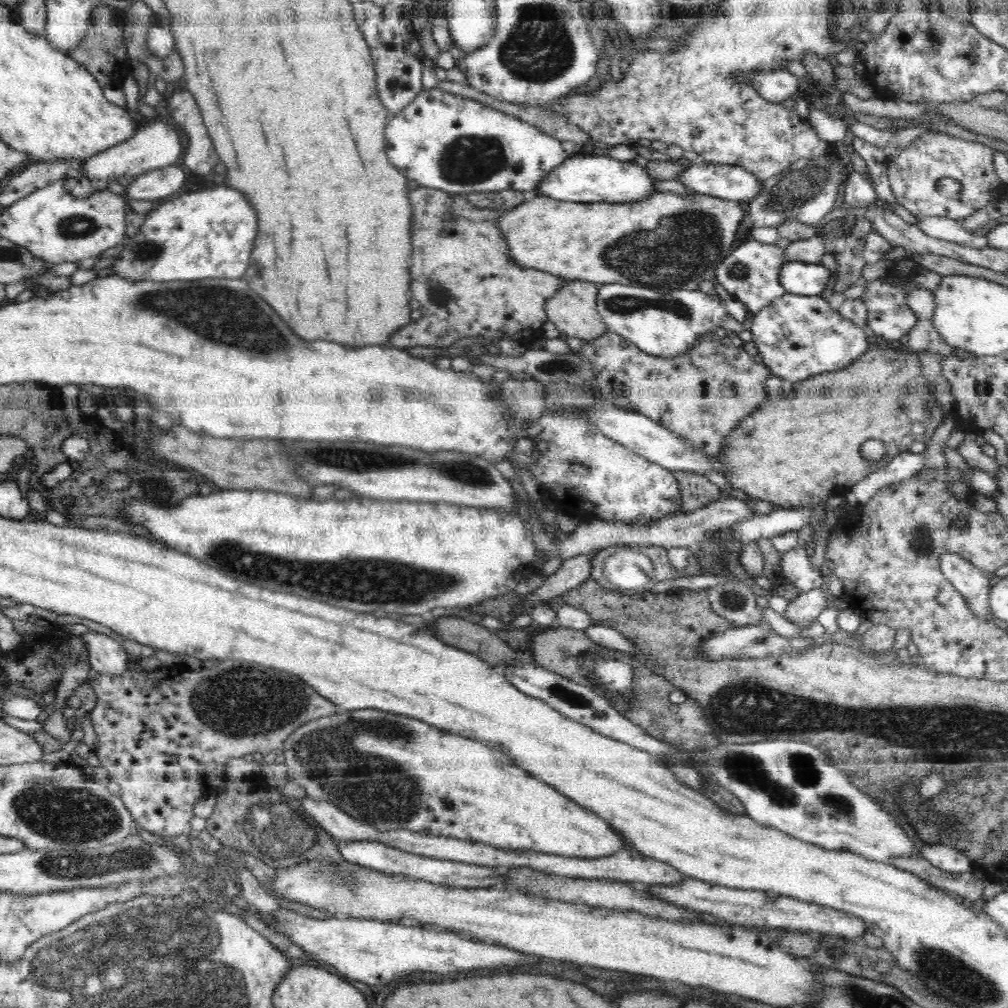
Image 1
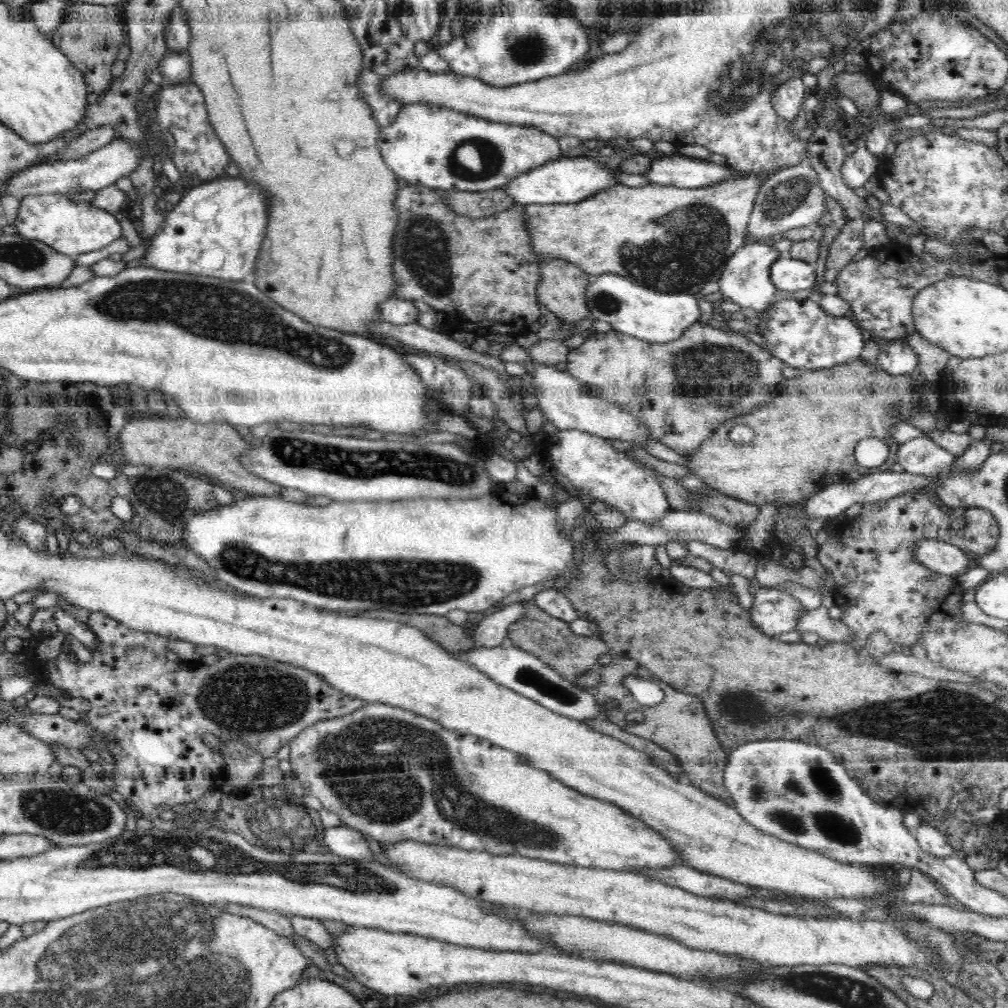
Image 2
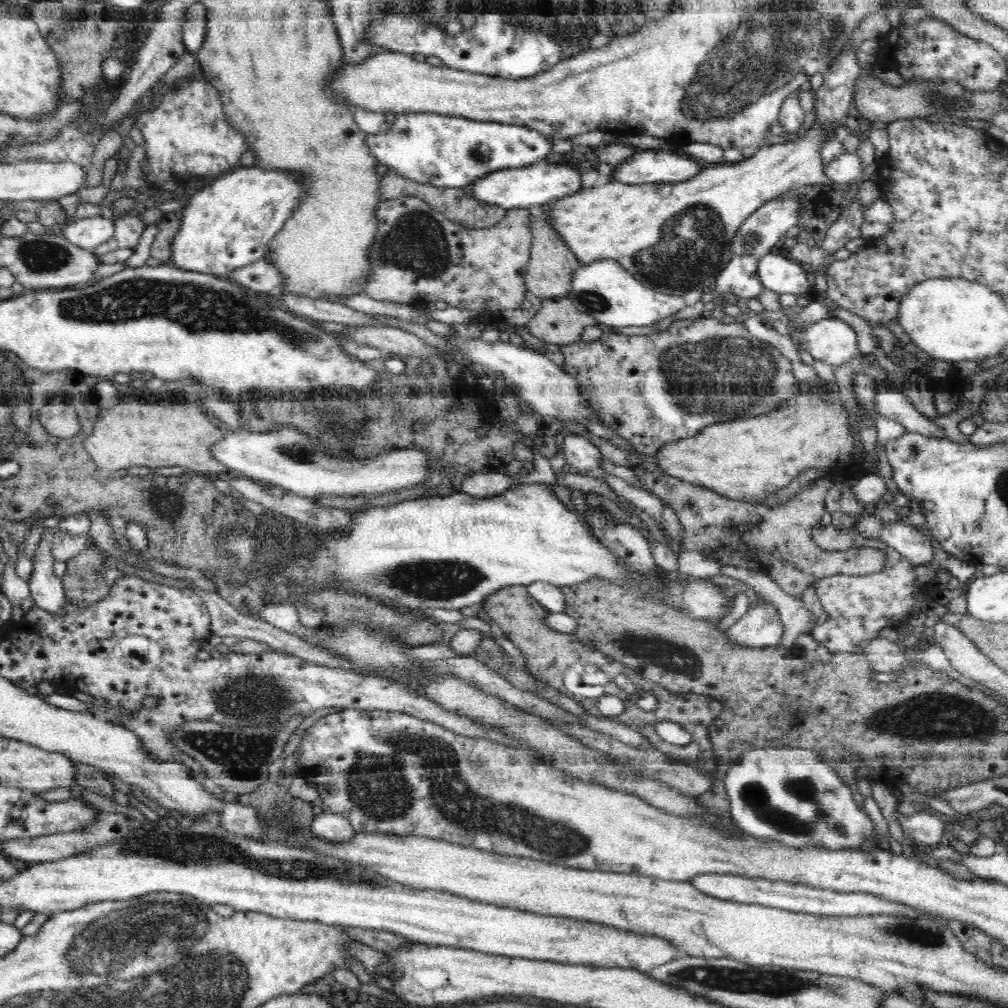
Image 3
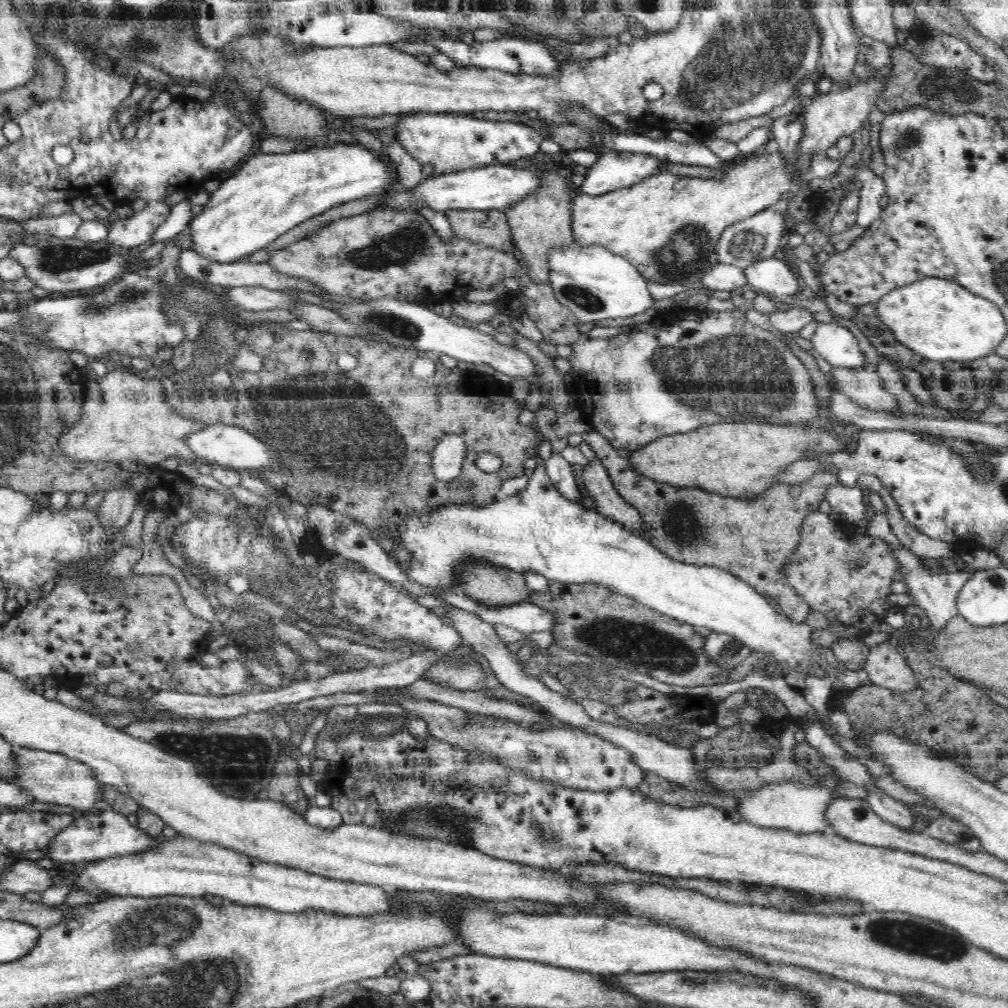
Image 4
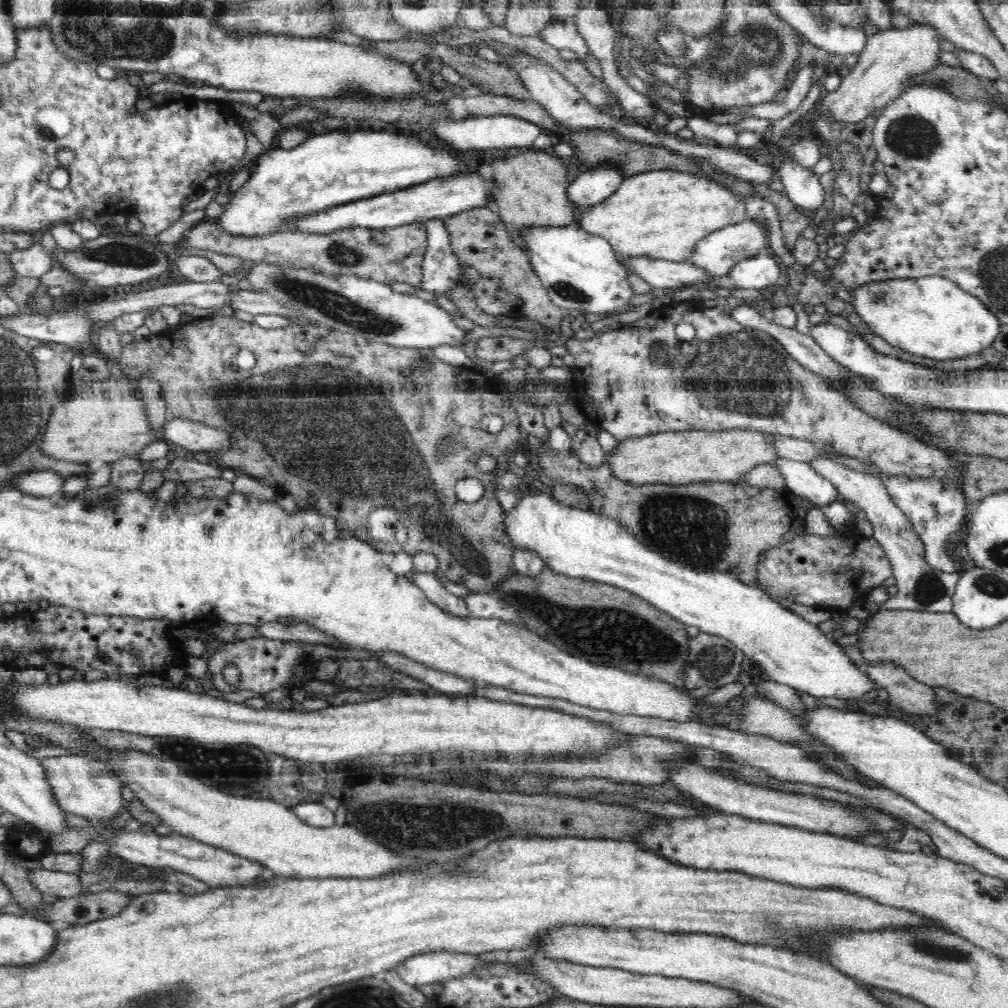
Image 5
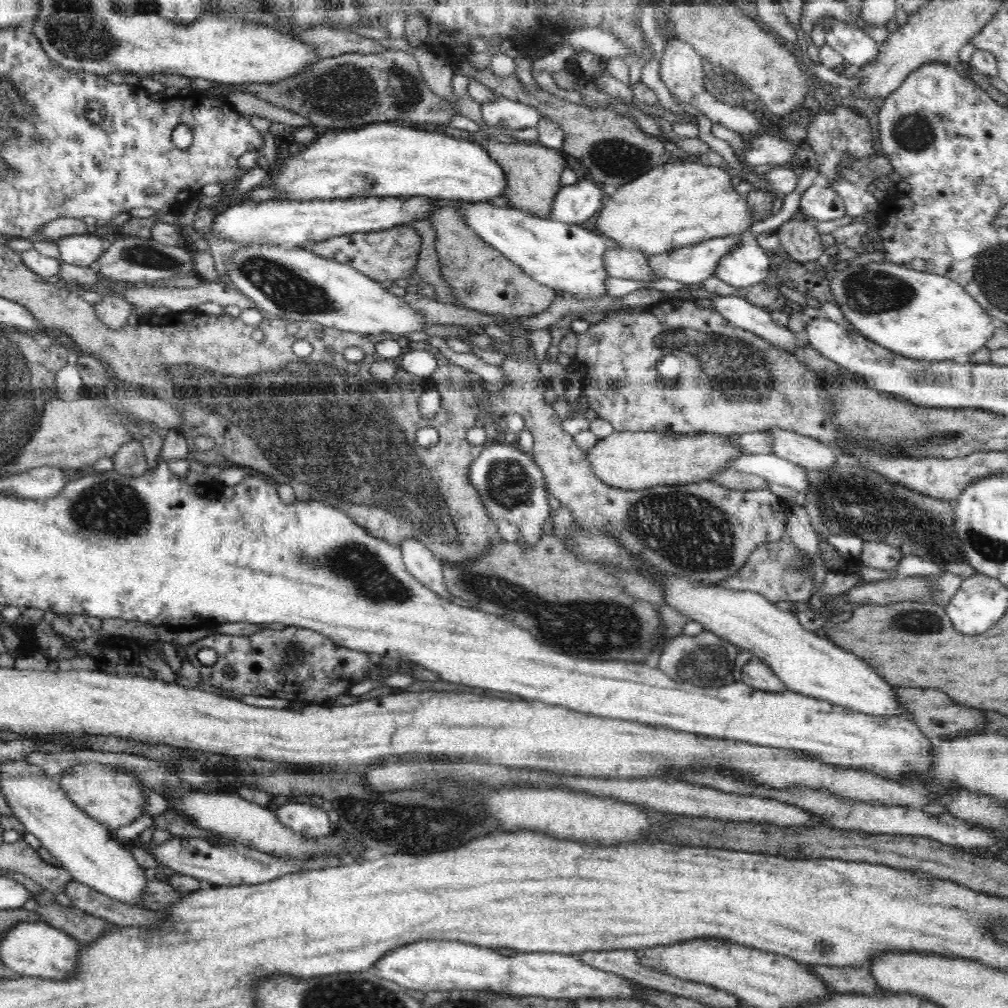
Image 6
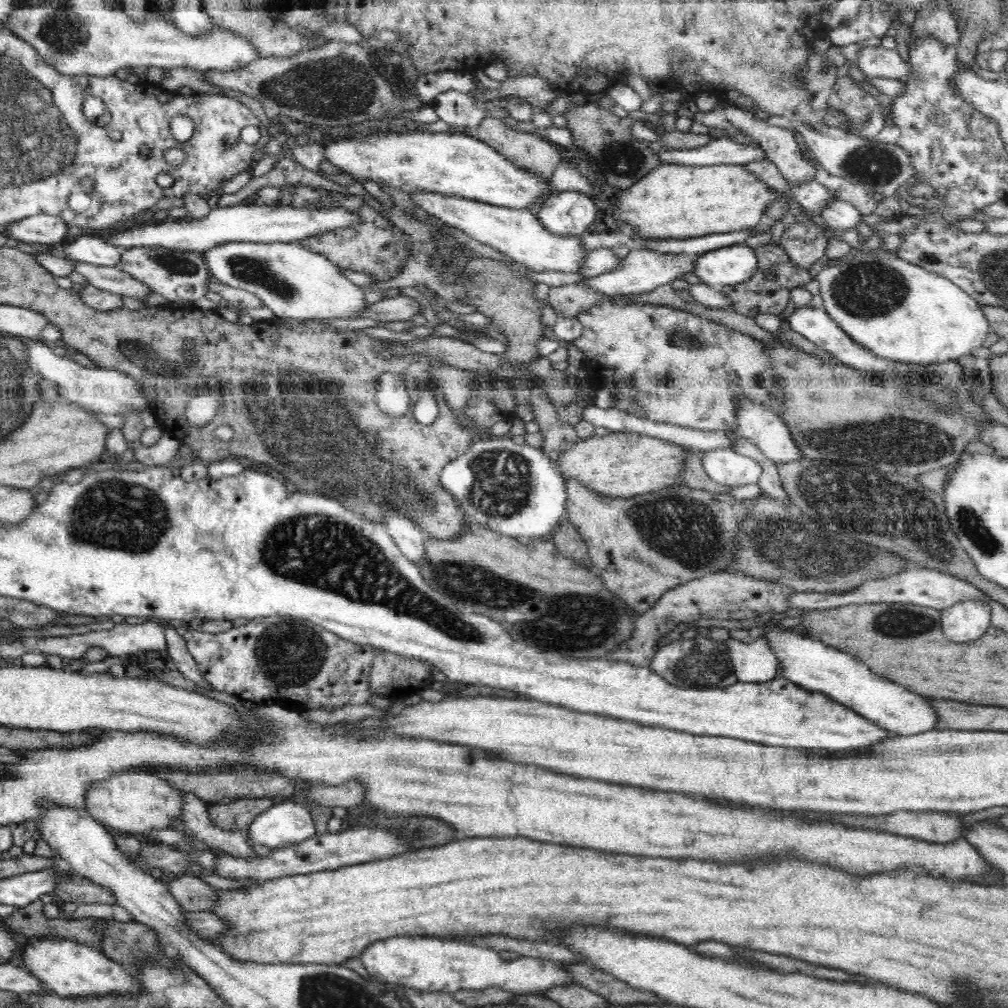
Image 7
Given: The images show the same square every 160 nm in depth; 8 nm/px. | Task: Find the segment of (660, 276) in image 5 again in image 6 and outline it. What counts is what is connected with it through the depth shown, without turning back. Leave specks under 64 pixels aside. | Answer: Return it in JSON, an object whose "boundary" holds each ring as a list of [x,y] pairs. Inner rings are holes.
{"boundary":[[[626,246],[608,247],[604,252],[604,271],[612,278],[654,281],[654,273],[640,249]]]}

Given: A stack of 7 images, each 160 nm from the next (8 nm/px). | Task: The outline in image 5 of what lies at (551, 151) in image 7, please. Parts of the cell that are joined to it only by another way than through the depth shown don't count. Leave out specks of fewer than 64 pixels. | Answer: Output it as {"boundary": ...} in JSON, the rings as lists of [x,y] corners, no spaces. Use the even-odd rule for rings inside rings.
{"boundary":[[[529,150],[510,158],[500,157],[490,164],[493,168],[491,181],[495,199],[492,209],[500,216],[513,239],[517,239],[520,232],[524,232],[528,228],[560,227],[574,224],[573,208],[568,201],[568,186],[571,182],[567,178],[568,170],[559,157],[554,157],[553,154],[544,150],[538,152]]]}

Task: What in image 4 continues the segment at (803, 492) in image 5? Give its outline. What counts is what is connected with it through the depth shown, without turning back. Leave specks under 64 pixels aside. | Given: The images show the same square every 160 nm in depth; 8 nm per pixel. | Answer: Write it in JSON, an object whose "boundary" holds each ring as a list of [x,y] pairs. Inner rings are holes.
{"boundary":[[[841,482],[830,485],[824,493],[824,500],[829,502],[834,513],[843,514],[845,519],[857,526],[856,533],[865,534],[865,526],[870,517],[866,516],[866,508],[862,501],[862,489],[846,486]]]}

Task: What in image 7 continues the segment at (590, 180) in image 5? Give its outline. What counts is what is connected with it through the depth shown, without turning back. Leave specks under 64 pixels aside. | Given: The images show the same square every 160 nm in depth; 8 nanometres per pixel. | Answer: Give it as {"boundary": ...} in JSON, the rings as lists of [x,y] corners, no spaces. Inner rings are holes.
{"boundary":[[[574,190],[549,195],[537,218],[550,234],[583,236],[596,218],[597,206],[590,196]]]}

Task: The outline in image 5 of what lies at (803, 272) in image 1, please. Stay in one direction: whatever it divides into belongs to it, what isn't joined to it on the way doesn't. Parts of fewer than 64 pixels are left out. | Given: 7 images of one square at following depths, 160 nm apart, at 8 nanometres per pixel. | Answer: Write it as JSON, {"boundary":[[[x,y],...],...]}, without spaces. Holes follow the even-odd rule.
{"boundary":[[[766,252],[740,260],[730,272],[730,281],[737,288],[767,288],[782,278],[780,266],[772,254]]]}

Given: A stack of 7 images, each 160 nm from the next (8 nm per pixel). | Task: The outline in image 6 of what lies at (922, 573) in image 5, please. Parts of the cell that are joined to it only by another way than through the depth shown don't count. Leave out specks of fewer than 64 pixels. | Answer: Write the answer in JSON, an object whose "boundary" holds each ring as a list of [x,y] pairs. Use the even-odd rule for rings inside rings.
{"boundary":[[[780,428],[761,432],[771,436],[771,449],[778,458],[812,470],[828,470],[836,464],[838,452],[829,444]]]}

